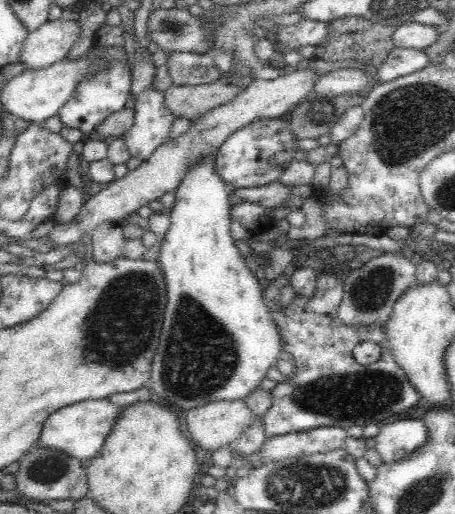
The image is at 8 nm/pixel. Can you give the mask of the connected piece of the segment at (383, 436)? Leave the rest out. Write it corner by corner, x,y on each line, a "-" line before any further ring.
409,418
409,420
393,420
391,424
380,427
379,433
374,437
375,447
384,463
391,464
407,458
410,454
421,448
428,439
426,424
421,418

